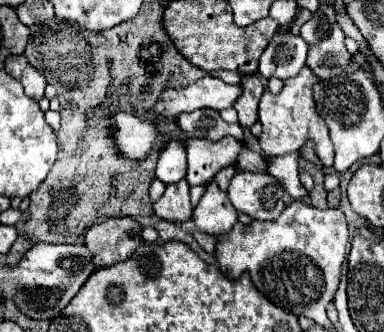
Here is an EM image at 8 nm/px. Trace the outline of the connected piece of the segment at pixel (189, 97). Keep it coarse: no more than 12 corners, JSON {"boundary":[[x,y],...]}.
{"boundary":[[204,75],[166,87],[152,113],[176,121],[196,109],[228,109],[240,85]]}

